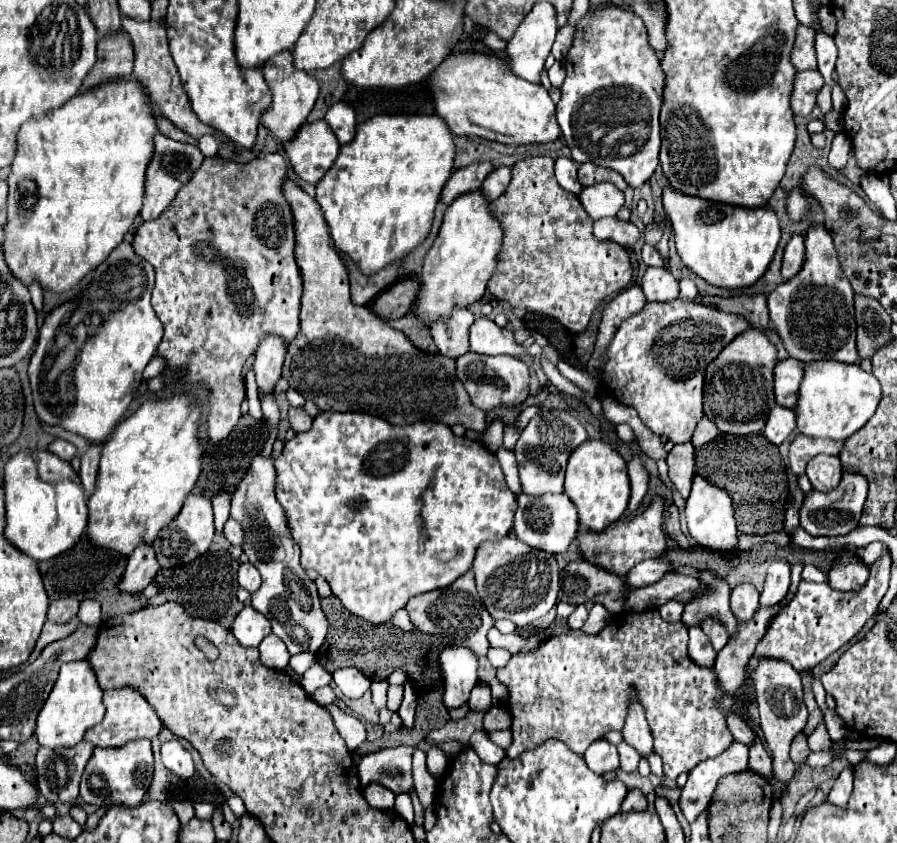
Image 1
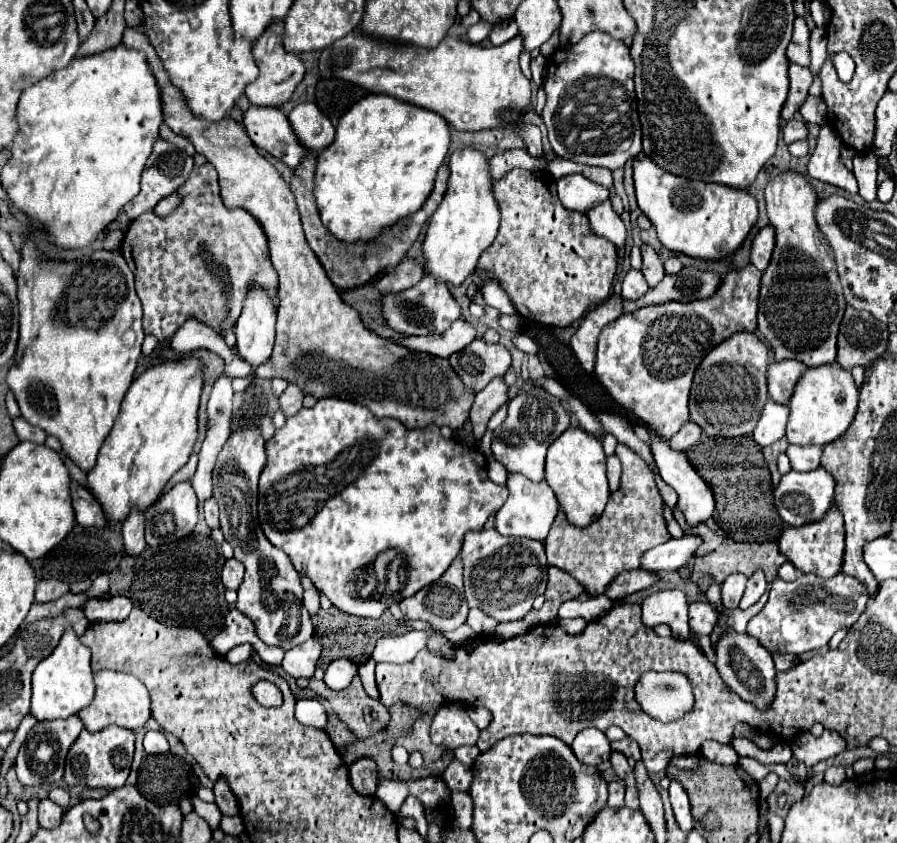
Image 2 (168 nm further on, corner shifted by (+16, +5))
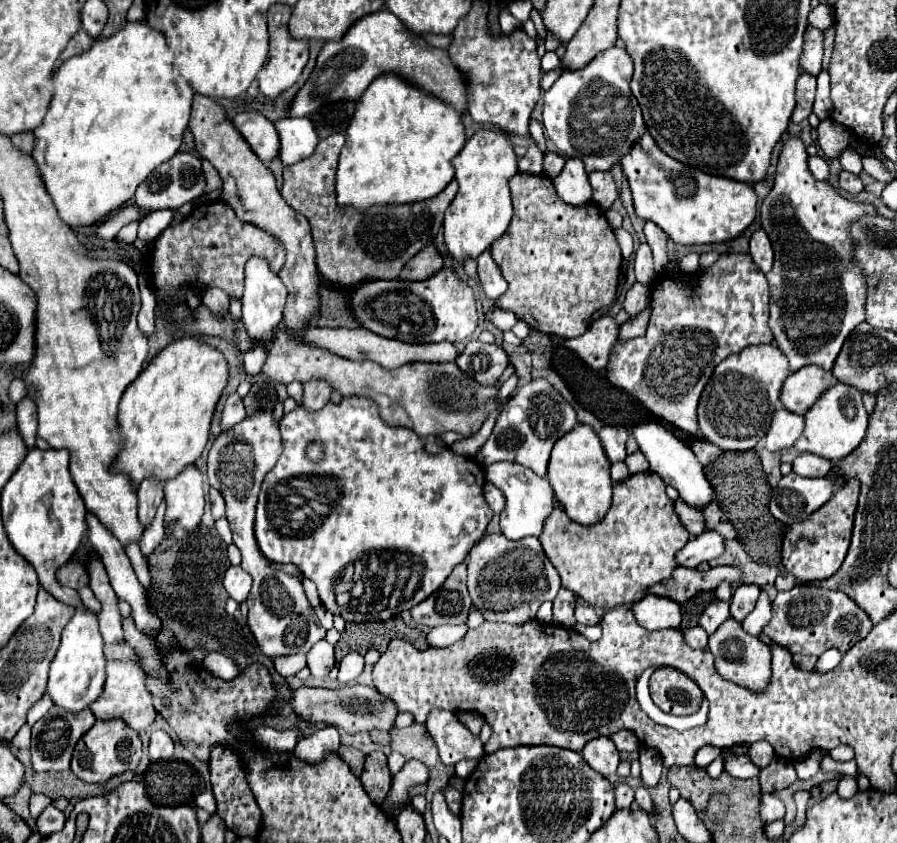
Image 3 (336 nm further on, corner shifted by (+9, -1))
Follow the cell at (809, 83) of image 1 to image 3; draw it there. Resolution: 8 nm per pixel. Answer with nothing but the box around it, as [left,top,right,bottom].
[791,73,815,123]

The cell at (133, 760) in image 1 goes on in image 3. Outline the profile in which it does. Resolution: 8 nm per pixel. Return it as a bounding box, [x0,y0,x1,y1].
[71,717,141,783]

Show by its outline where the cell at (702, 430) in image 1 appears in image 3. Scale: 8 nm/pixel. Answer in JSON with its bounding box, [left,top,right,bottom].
[691,441,723,467]

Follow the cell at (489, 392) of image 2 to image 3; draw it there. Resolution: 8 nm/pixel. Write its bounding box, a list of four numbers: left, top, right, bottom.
[499,373,517,401]

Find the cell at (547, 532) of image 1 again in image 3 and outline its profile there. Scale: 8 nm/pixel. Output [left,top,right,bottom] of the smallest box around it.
[485,461,553,539]

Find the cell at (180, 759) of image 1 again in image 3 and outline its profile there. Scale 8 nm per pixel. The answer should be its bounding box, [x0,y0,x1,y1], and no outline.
[149,729,173,761]

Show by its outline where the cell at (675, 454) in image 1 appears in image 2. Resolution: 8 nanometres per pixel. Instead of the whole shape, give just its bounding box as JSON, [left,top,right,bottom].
[654,465,678,509]

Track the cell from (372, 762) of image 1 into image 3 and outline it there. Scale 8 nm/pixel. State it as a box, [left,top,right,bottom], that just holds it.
[443,787,461,815]

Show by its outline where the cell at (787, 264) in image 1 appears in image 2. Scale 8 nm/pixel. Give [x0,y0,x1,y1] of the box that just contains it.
[750,225,776,271]

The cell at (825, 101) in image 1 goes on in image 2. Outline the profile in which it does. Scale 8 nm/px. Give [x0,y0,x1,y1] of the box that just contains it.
[800,95,826,125]

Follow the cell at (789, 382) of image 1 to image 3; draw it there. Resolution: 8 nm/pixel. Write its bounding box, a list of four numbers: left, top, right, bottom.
[781,365,837,415]

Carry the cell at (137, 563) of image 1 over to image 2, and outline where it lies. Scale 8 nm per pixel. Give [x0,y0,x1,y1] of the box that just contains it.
[122,511,144,557]

